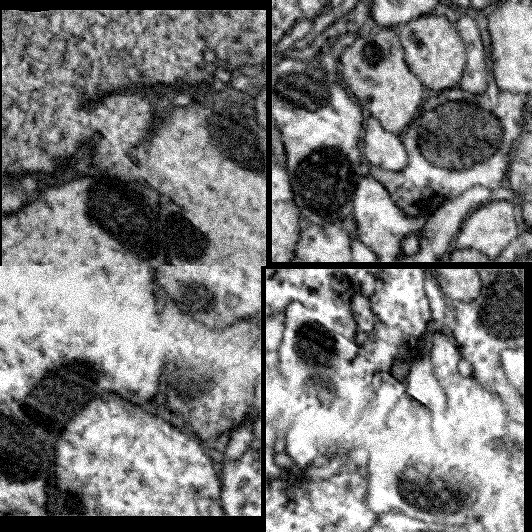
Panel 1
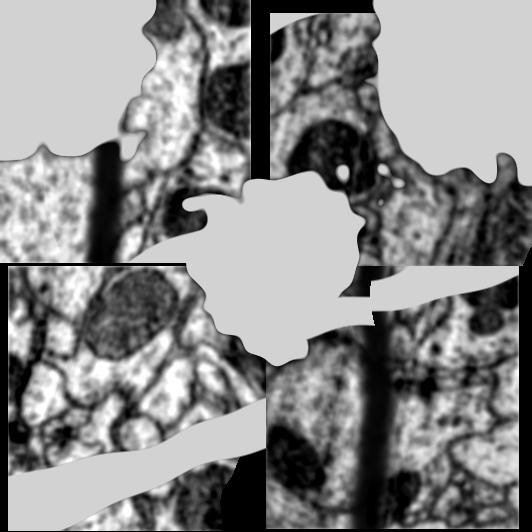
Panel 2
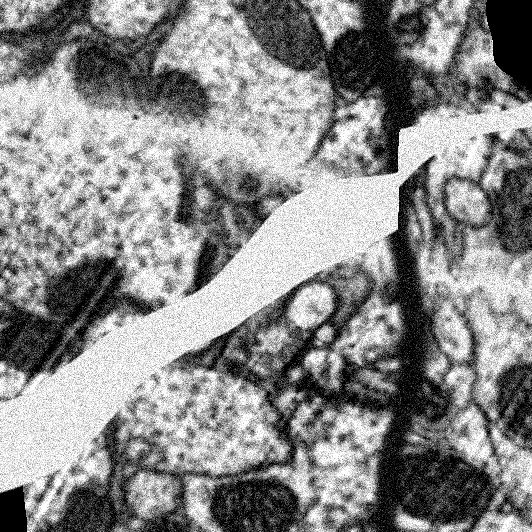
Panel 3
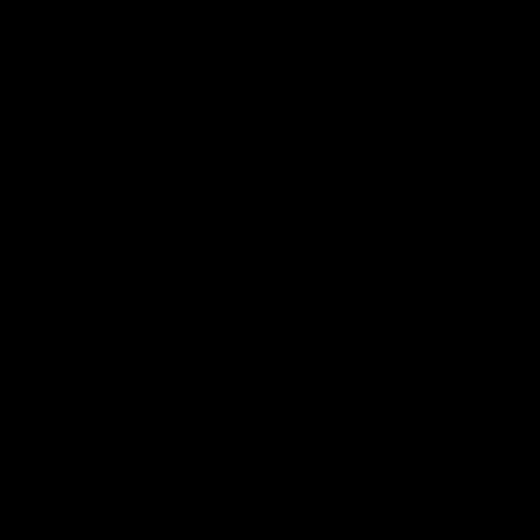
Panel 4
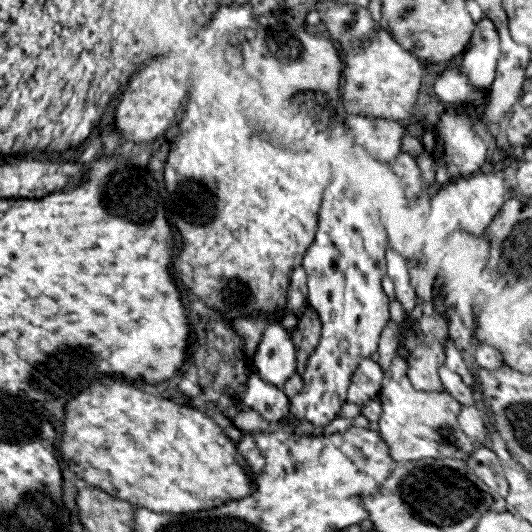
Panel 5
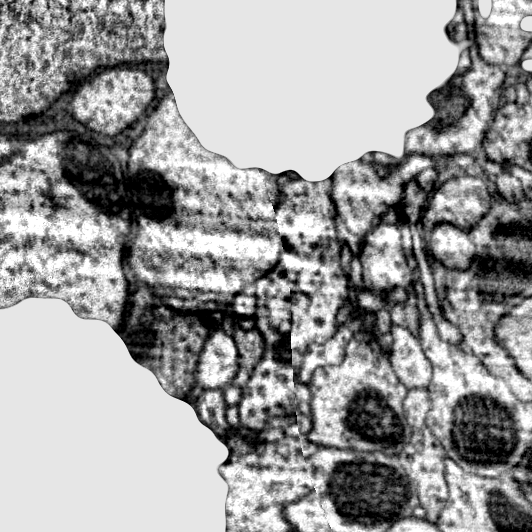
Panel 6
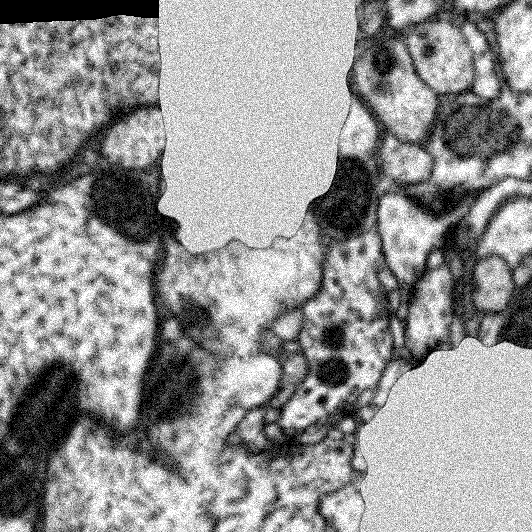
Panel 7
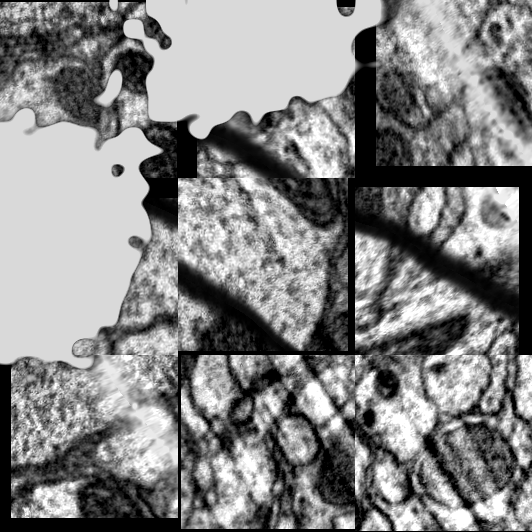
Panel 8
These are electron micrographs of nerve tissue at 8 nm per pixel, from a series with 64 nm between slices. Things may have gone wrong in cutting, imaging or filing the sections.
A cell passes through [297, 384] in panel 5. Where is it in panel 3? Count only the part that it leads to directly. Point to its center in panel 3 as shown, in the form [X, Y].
[325, 334]

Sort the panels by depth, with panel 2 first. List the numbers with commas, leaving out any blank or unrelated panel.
2, 8, 1, 7, 6, 3, 5

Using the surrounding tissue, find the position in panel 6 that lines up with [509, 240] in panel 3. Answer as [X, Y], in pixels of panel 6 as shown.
[493, 289]

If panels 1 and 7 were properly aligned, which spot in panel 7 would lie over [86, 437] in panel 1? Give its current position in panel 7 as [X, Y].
[70, 467]

